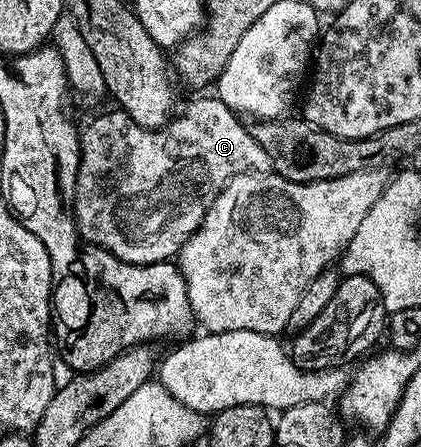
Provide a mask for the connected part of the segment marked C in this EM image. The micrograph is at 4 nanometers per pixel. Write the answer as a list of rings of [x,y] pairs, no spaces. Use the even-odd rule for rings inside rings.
[[[206,95],[195,96],[198,97],[195,101],[188,102],[186,106],[183,104],[180,112],[171,117],[161,129],[145,129],[140,123],[133,121],[127,113],[121,111],[102,113],[99,117],[92,118],[87,123],[86,129],[84,125],[80,133],[82,146],[80,147],[80,155],[78,156],[76,176],[72,181],[72,212],[74,222],[78,224],[78,235],[83,241],[88,241],[92,245],[99,245],[101,249],[107,249],[112,255],[119,257],[121,261],[127,261],[133,265],[151,265],[152,263],[169,261],[177,258],[179,251],[184,247],[184,243],[188,243],[188,239],[200,227],[200,223],[204,219],[208,207],[212,207],[212,203],[220,195],[220,191],[224,191],[226,184],[236,174],[271,172],[268,151],[264,151],[264,147],[260,147],[260,143],[256,143],[256,139],[244,124],[243,118],[224,104],[216,95],[210,95],[210,97],[202,96]]]

